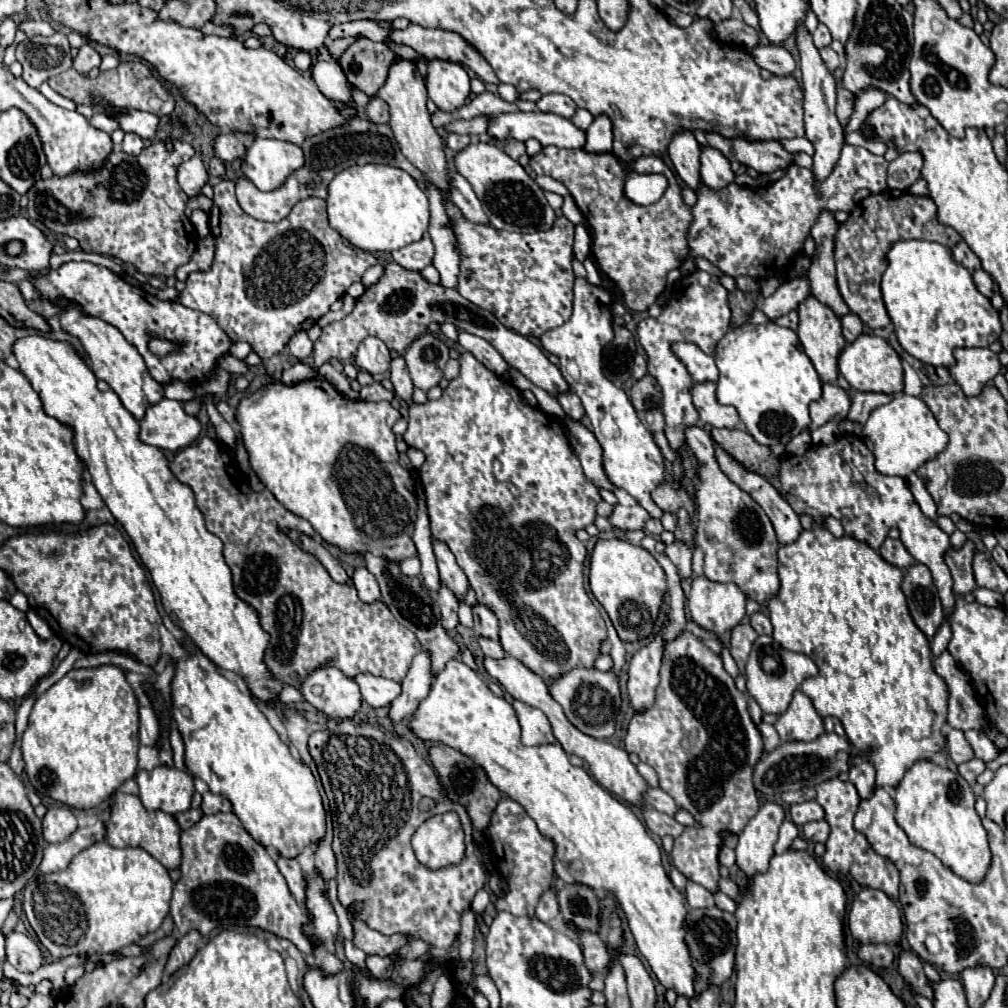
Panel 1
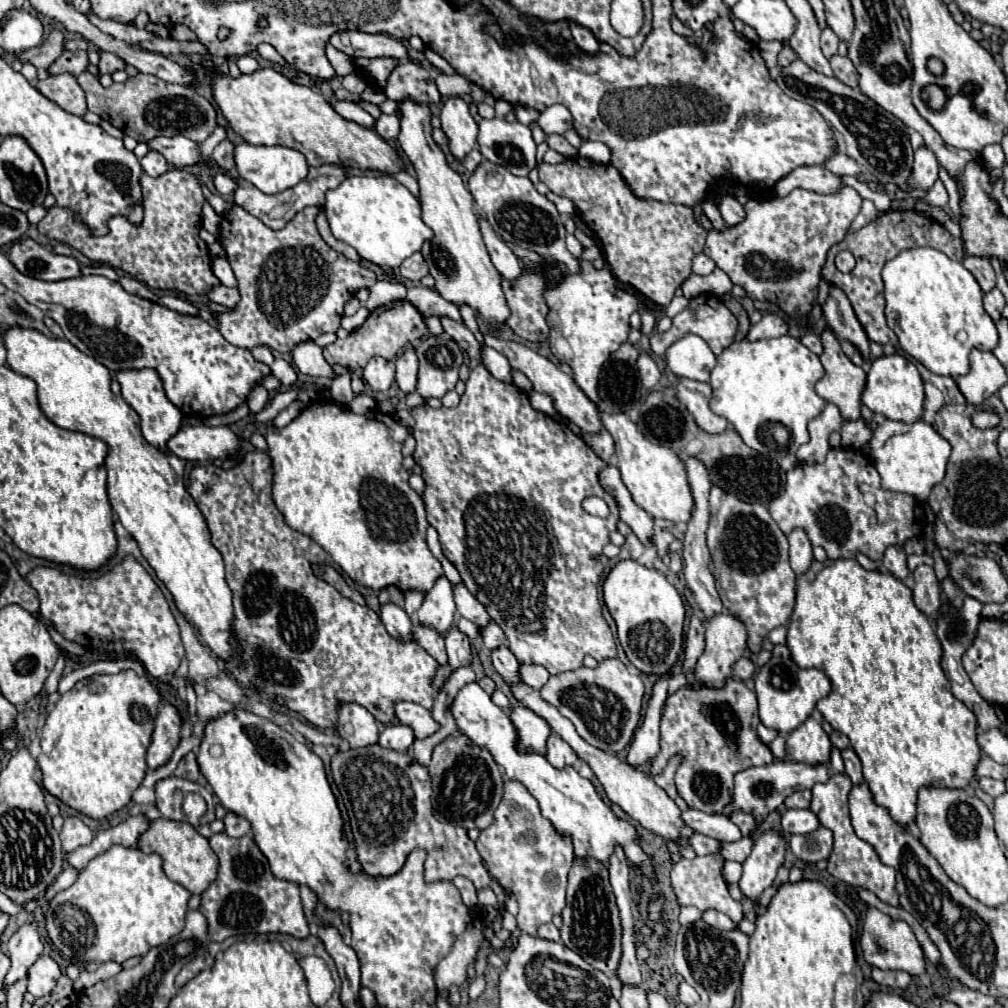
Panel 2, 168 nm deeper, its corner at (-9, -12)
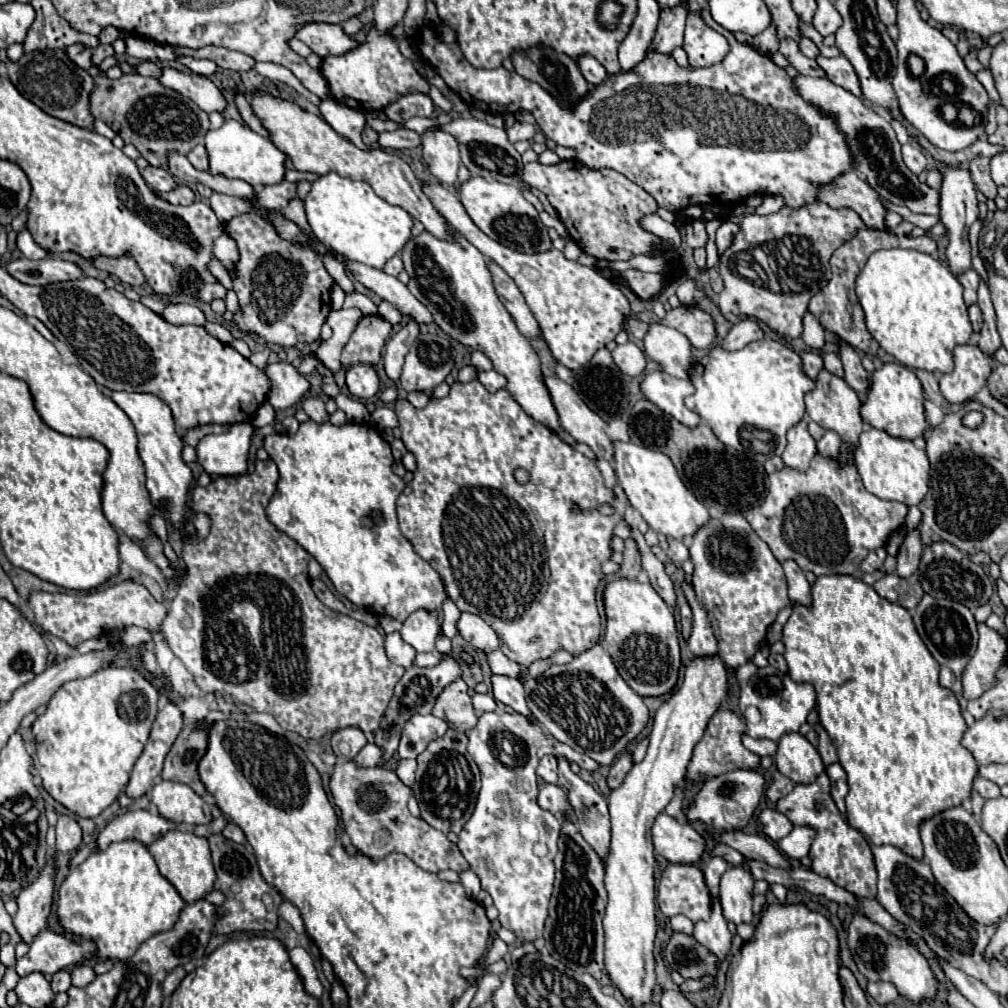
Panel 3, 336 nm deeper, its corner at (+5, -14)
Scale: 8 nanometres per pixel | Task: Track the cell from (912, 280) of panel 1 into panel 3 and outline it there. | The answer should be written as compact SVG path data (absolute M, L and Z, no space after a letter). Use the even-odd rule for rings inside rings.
M877 250L869 256L863 270L859 272L855 290L865 314L867 330L887 354L895 356L907 368L921 368L929 372L953 370L953 348L957 344L967 344L973 328L967 316L967 306L963 302L963 286L945 264L917 250Z

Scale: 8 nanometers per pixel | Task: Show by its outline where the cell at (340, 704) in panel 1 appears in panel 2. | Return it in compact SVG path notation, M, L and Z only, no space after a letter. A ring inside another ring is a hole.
M343 702L339 704L337 712L337 732L349 742L351 748L361 748L377 742L377 720L371 716L371 712L367 712L367 708L355 702Z

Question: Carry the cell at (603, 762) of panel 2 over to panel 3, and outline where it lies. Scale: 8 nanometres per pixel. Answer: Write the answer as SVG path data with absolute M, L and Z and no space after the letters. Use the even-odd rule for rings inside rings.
M659 814L653 824L653 844L673 864L697 864L705 852L705 838L667 814Z

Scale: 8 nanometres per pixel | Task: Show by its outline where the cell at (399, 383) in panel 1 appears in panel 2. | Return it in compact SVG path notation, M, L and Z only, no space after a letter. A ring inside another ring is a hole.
M407 348L397 360L395 360L395 366L397 366L397 384L401 388L403 394L411 394L415 392L415 386L417 386L417 356L415 356L415 350L413 348Z

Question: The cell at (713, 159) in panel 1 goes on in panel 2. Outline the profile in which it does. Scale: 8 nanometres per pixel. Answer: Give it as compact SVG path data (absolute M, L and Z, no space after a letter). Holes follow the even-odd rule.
M731 194L721 196L721 200L719 200L719 210L721 210L723 220L725 220L729 226L739 224L739 222L745 218L745 210L743 210L743 206L741 206L741 204L737 202L737 198L731 196Z

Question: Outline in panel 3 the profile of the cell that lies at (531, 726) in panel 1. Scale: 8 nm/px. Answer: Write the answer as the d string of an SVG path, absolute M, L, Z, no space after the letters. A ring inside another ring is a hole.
M543 756L537 768L539 778L543 778L549 784L557 782L557 758L555 756Z

